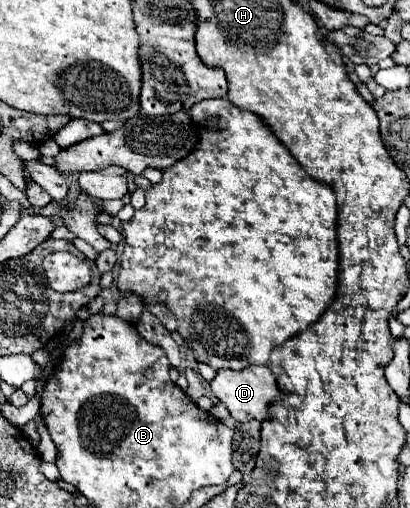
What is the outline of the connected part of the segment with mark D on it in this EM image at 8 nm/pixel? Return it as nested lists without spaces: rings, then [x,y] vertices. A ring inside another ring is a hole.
[[[249,365],[243,371],[231,371],[231,369],[221,369],[217,371],[217,377],[209,383],[213,395],[229,409],[231,417],[237,419],[239,423],[257,419],[257,421],[267,421],[269,407],[281,399],[281,391],[277,387],[277,381],[271,373],[271,369],[265,365]]]

